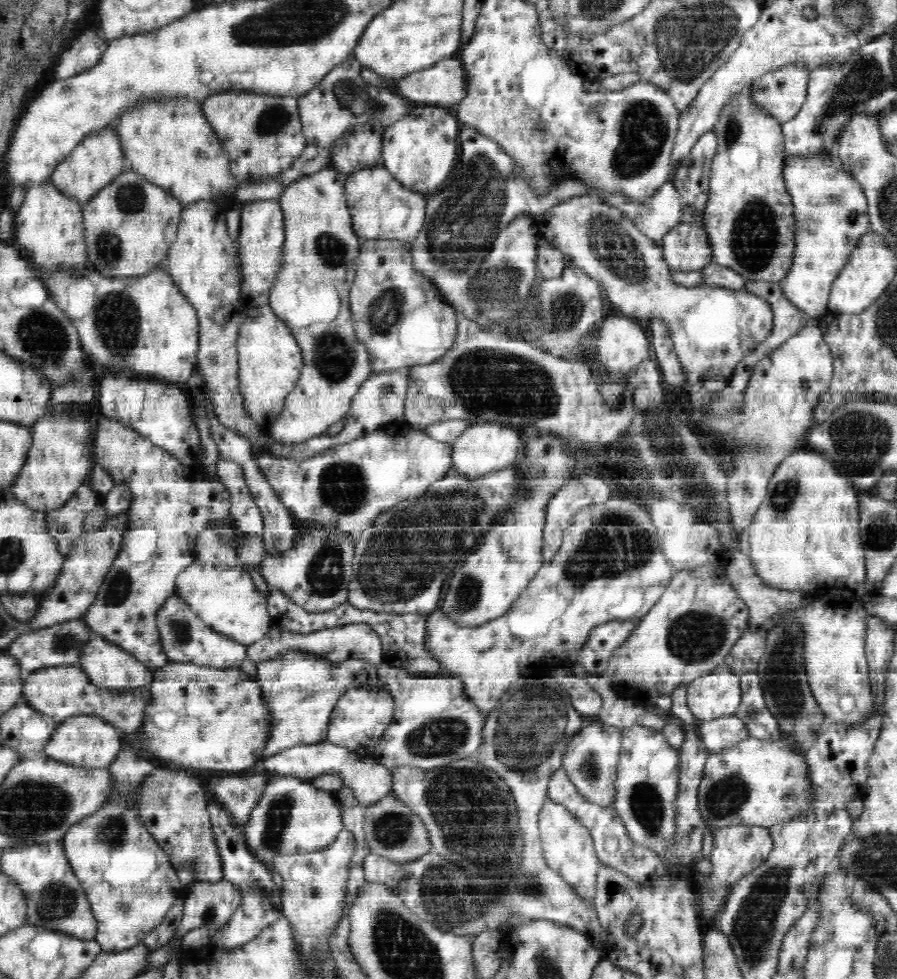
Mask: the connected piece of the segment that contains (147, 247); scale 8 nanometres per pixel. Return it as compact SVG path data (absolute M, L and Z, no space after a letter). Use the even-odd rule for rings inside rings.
M126 168L113 177L100 192L83 204L83 225L87 244L87 260L106 276L130 277L147 273L153 266L163 265L170 245L176 240L183 204L168 189L152 184L135 169Z

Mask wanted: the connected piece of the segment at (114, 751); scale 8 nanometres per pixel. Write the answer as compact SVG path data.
M87 713L65 718L52 733L51 739L43 748L48 757L64 761L71 765L89 768L104 768L110 766L117 758L122 746L122 733L115 725L105 721L103 717Z

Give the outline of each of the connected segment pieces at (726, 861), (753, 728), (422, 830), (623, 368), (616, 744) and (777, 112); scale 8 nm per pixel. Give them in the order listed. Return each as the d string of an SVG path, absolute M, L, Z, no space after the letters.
M725 825L713 831L714 845L712 846L710 876L702 882L698 890L698 906L704 918L714 918L722 906L728 901L728 894L734 891L734 886L747 875L751 875L768 859L775 848L771 829L763 826Z
M755 672L739 675L740 688L743 689L740 706L734 715L741 717L750 729L748 736L762 740L776 740L781 736L778 719L766 707L760 677Z
M396 795L385 796L378 803L367 805L364 816L366 842L371 853L400 864L416 860L432 850L429 832L423 820Z
M608 316L598 327L592 348L596 348L598 352L596 360L606 366L608 372L620 374L620 378L624 378L638 364L652 356L651 337L644 322L626 316Z
M592 722L580 728L572 737L563 756L563 768L578 793L600 807L610 807L616 796L616 771L621 751L621 730L616 727Z
M794 61L785 64L783 67L772 72L763 74L758 80L754 82L754 86L750 88L750 92L754 93L754 99L780 124L788 122L800 110L804 104L807 95L808 78L810 76L810 69L806 61Z

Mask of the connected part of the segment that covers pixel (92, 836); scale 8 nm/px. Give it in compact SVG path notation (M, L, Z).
M112 798L94 814L71 826L62 840L68 861L86 890L92 913L98 923L95 941L104 952L120 952L143 942L144 938L158 926L170 908L183 896L177 871L168 856L159 848L156 840L147 831L136 810L129 810L124 802Z

